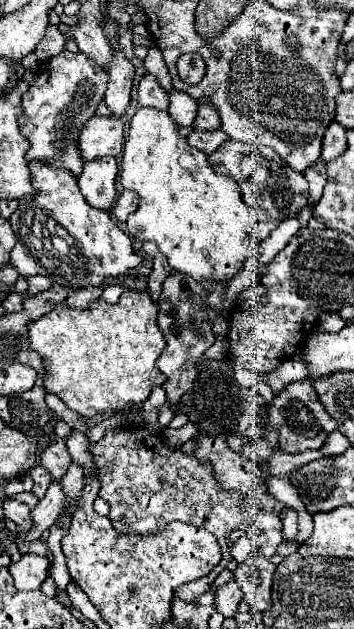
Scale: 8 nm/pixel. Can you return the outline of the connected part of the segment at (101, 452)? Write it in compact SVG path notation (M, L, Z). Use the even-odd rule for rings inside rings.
M110 427L98 443L90 445L90 453L94 455L100 469L98 477L102 487L98 495L110 505L108 519L112 521L116 531L158 533L168 525L168 521L184 521L196 527L204 527L206 531L216 535L220 551L224 555L222 561L214 567L210 575L178 587L178 599L194 603L198 595L210 591L214 579L226 569L232 559L226 539L234 529L264 529L260 523L256 523L256 519L268 517L266 541L274 541L274 551L282 543L282 521L278 515L266 511L240 511L238 501L242 497L236 493L228 493L218 485L218 481L212 477L210 463L198 461L194 453L186 455L180 449L170 449L166 441L160 439L160 435L148 433L148 429L144 427Z

